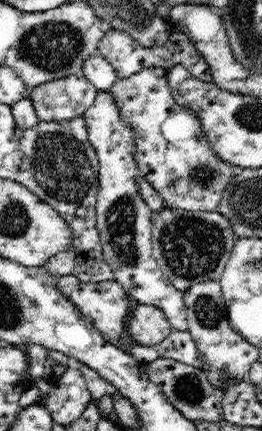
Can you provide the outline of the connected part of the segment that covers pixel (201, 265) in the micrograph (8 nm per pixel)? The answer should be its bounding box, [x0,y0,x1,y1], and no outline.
[152,208,236,291]

